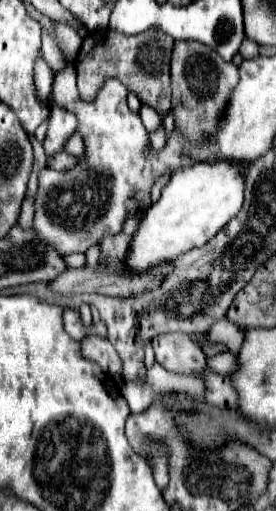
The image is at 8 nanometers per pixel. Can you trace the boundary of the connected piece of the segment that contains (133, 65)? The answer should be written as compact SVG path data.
M150 28L142 34L126 36L112 30L102 32L90 32L82 48L78 52L78 90L84 100L92 100L98 92L98 88L108 78L118 78L130 92L134 92L140 102L152 106L158 114L166 114L170 110L170 56L174 48L174 38L166 36L166 32Z

